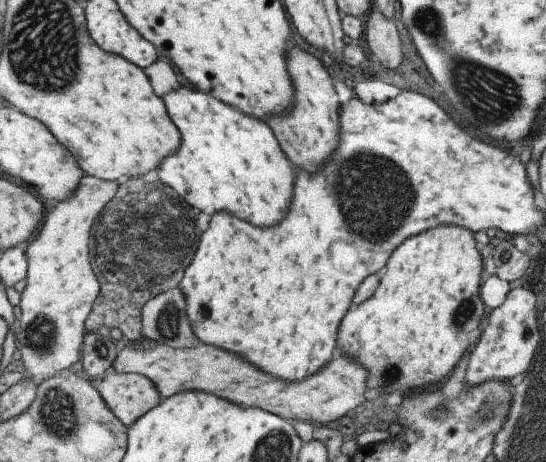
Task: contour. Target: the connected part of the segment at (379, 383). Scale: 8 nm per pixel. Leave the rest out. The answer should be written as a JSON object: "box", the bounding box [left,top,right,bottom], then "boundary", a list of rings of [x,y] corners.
{"box":[338,225,486,400],"boundary":[[[441,225],[393,249],[373,295],[339,323],[338,352],[351,355],[367,371],[365,400],[443,381],[480,337],[479,321],[486,311],[477,291],[479,277],[479,253],[471,233],[461,227]]]}

